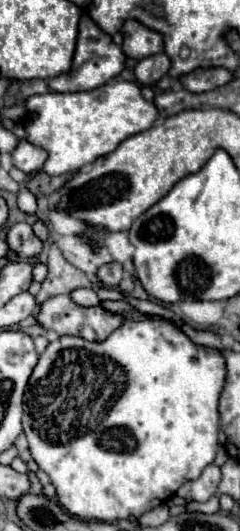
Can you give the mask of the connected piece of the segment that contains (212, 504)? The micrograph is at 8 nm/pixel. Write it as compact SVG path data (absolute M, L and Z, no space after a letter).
M212 496L208 502L192 502L192 504L188 504L188 508L190 510L196 510L196 512L204 512L204 514L214 514L214 512L218 512L220 510L220 504L218 504L218 498L216 496Z

